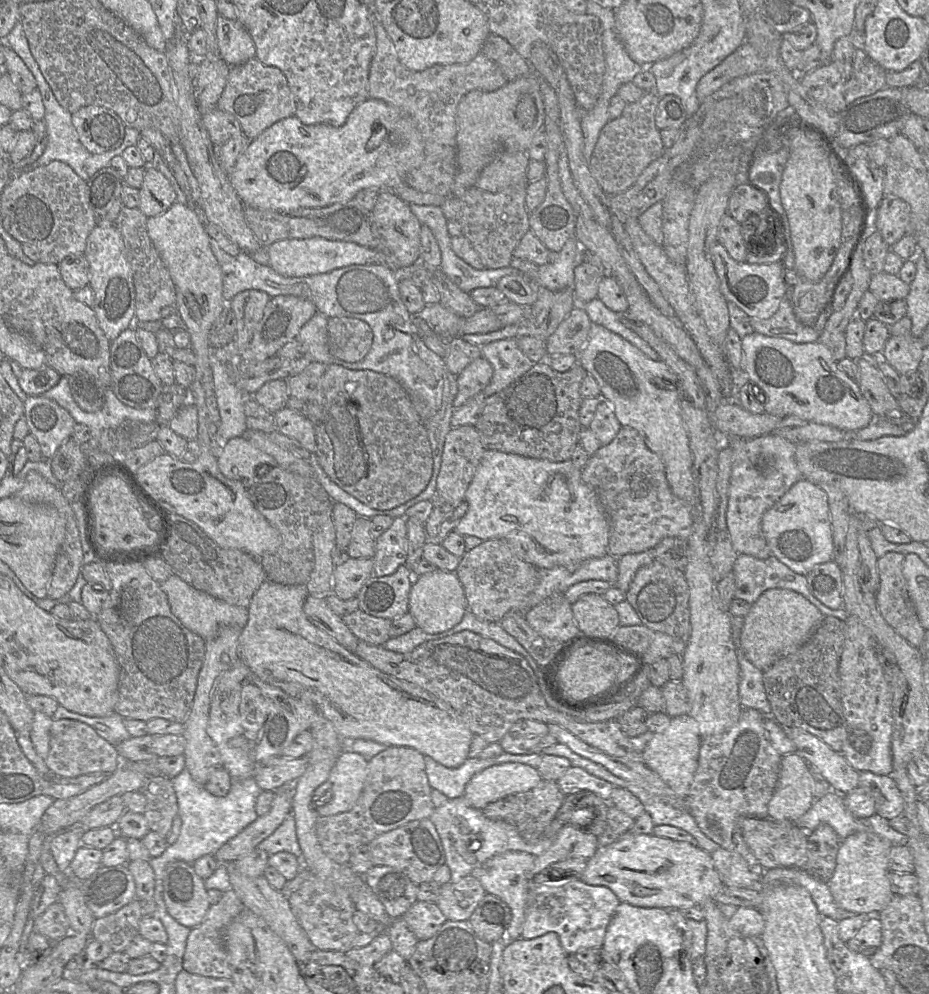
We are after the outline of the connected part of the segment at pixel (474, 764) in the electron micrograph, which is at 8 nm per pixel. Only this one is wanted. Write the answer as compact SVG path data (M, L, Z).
M503 752L493 758L467 758L457 768L447 768L430 757L425 757L425 768L428 782L433 790L443 793L449 800L461 798L469 780L480 771L493 765L518 762L537 768L542 754L514 755Z

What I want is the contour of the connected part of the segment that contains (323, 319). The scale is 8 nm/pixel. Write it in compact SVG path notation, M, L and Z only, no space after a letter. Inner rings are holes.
M316 313L300 329L296 336L307 350L313 362L331 364L332 356L328 345L328 318L321 313Z

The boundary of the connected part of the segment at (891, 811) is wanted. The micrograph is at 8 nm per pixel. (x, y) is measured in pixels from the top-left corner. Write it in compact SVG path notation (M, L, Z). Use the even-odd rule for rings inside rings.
M860 772L859 788L867 788L875 798L875 813L889 820L904 812L904 799L895 781L890 775L877 775Z

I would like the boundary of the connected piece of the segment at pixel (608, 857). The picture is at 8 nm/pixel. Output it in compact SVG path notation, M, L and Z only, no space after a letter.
M632 832L599 848L587 859L579 879L589 885L609 888L620 902L666 910L681 910L714 901L724 887L711 854L696 844Z

